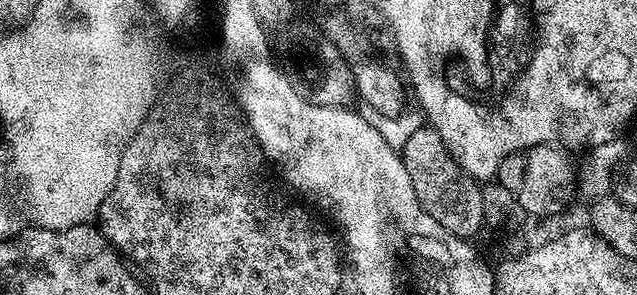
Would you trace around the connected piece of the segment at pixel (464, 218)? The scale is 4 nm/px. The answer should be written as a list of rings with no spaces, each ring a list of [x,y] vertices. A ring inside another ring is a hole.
[[[421,126],[407,140],[402,155],[406,174],[410,174],[410,182],[422,210],[426,210],[426,214],[430,214],[430,218],[434,218],[434,222],[438,222],[438,226],[442,226],[450,234],[461,238],[478,235],[480,228],[485,227],[481,185],[467,176],[458,162],[454,162],[440,135],[430,126]]]

